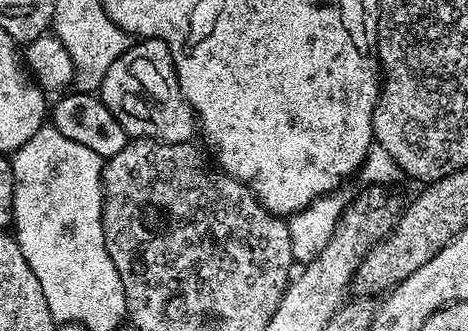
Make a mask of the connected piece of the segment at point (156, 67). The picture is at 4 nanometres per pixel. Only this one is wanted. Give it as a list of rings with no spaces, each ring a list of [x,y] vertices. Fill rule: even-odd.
[[[139,39],[104,74],[100,99],[112,110],[127,137],[189,144],[196,136],[196,117],[180,90],[174,59],[163,40]]]

